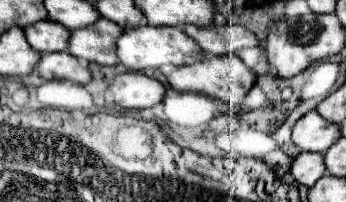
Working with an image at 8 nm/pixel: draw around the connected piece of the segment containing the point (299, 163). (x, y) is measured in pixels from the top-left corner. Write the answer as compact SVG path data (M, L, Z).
M300 152L290 164L292 178L302 186L312 186L320 176L324 176L324 160L320 154Z

